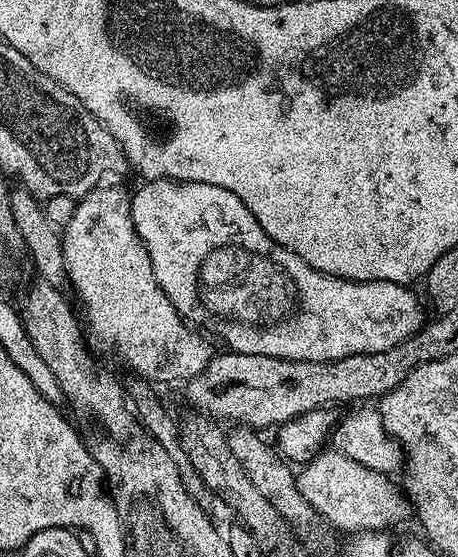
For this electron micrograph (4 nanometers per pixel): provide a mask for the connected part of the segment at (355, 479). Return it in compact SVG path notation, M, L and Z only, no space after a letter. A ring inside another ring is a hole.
M339 448L324 449L304 465L296 475L295 482L302 497L309 502L311 508L318 510L320 517L323 517L337 528L347 531L347 534L357 534L364 531L388 531L391 528L412 519L413 509L407 494L393 482L390 475L379 473L363 464L359 464L345 455Z

